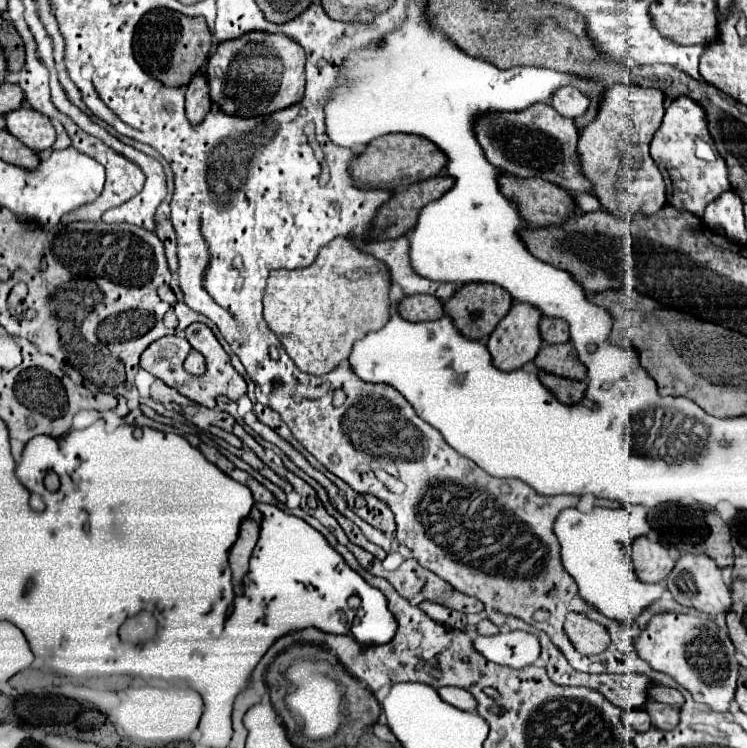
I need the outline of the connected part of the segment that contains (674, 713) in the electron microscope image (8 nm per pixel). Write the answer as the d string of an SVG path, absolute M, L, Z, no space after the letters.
M650 698L646 702L644 710L650 714L652 726L656 726L660 730L672 730L672 728L676 728L680 724L678 722L680 720L680 712L676 708L672 708L672 706L668 706L668 704L660 704L660 702Z

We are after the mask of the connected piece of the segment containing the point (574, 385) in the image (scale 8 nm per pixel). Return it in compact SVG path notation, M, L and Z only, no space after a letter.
M538 374L538 378L564 404L576 404L584 398L586 382L568 382L568 378L552 378L550 374Z

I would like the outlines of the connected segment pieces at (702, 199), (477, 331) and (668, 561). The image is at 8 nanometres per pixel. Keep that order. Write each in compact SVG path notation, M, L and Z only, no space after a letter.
M688 96L674 98L672 104L666 106L664 120L650 142L650 154L660 174L664 176L668 204L680 210L688 210L702 218L704 208L722 192L726 192L730 188L730 182L728 182L726 162L724 158L720 158L720 154L716 154L714 162L696 158L694 154L696 136L704 138L706 142L712 142L712 136L708 134L708 120L704 120L704 108L698 102L692 102L692 98Z
M464 284L446 304L446 314L454 320L456 328L468 338L486 338L498 326L498 322L508 314L512 306L512 296L498 284Z
M640 536L632 544L632 562L636 576L642 582L660 582L670 574L674 566L668 550L662 544L650 540L648 536Z

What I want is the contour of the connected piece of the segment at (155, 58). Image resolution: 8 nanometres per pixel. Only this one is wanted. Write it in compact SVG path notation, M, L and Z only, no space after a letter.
M156 8L142 16L134 32L134 58L152 78L164 86L186 86L196 70L204 66L212 50L212 34L204 16L184 16L168 8Z

